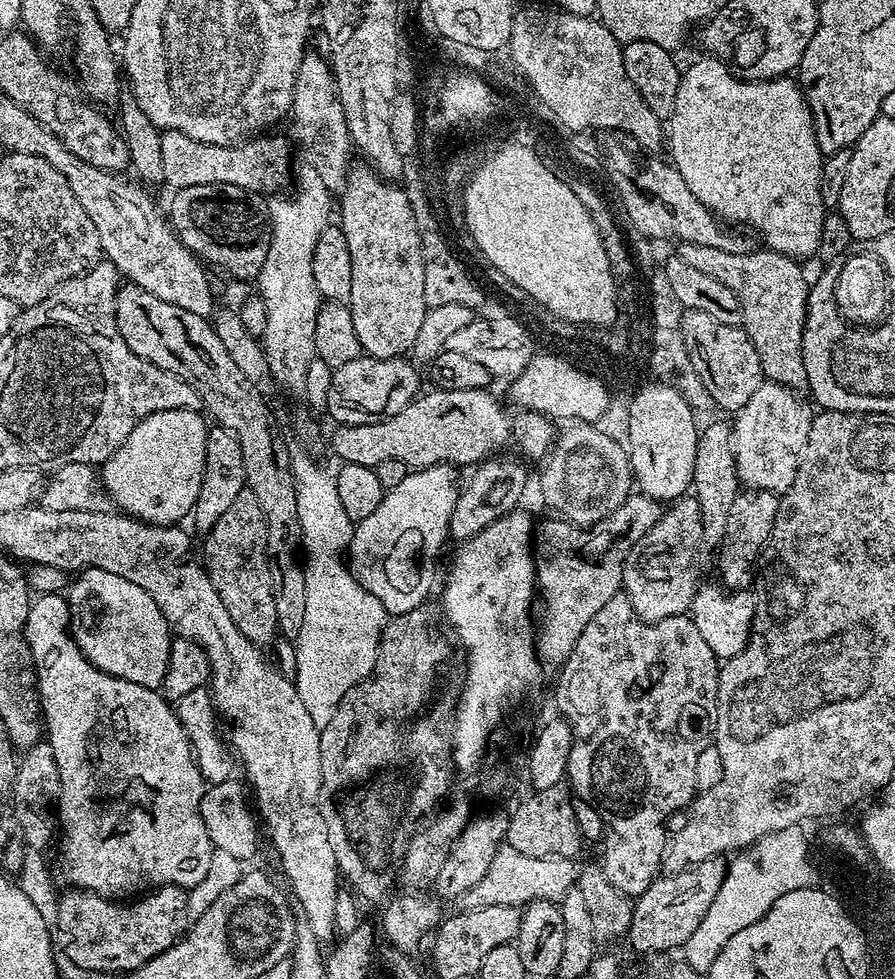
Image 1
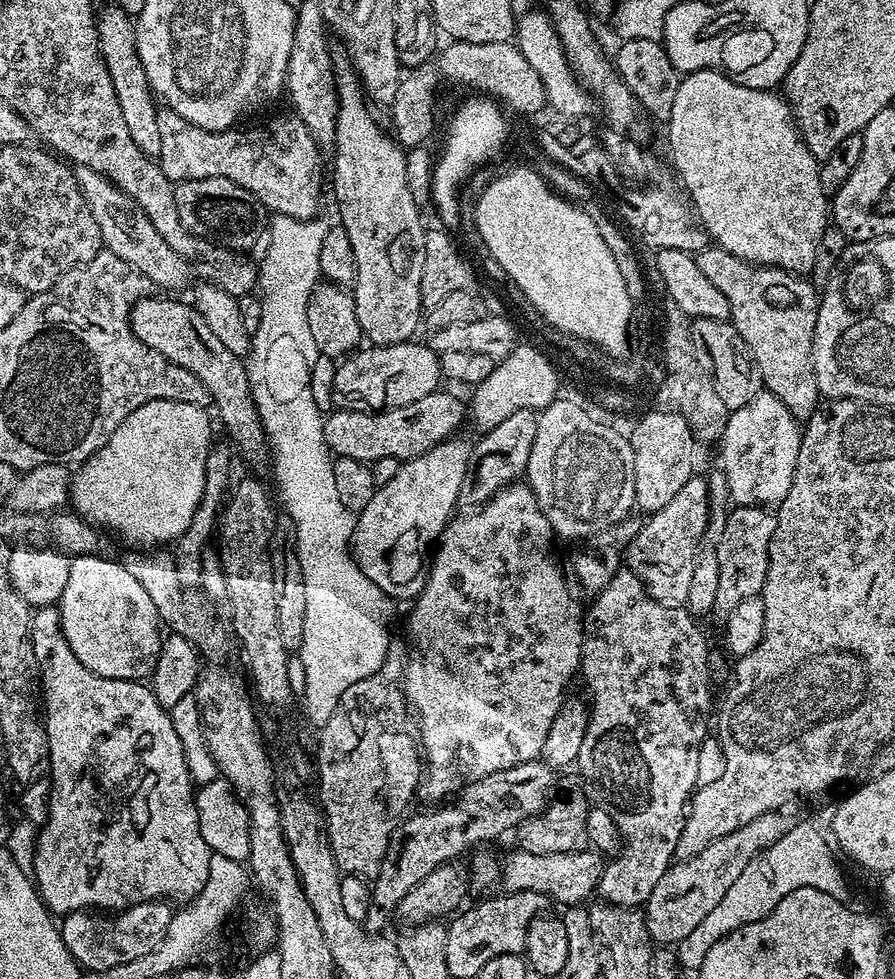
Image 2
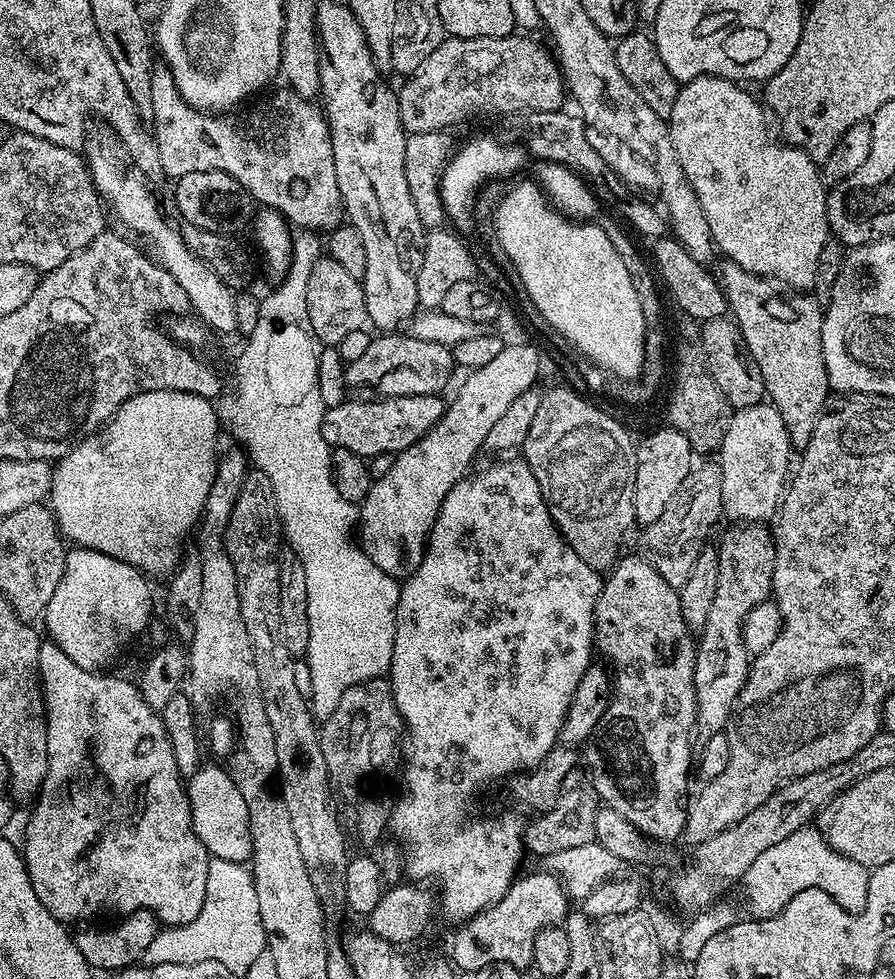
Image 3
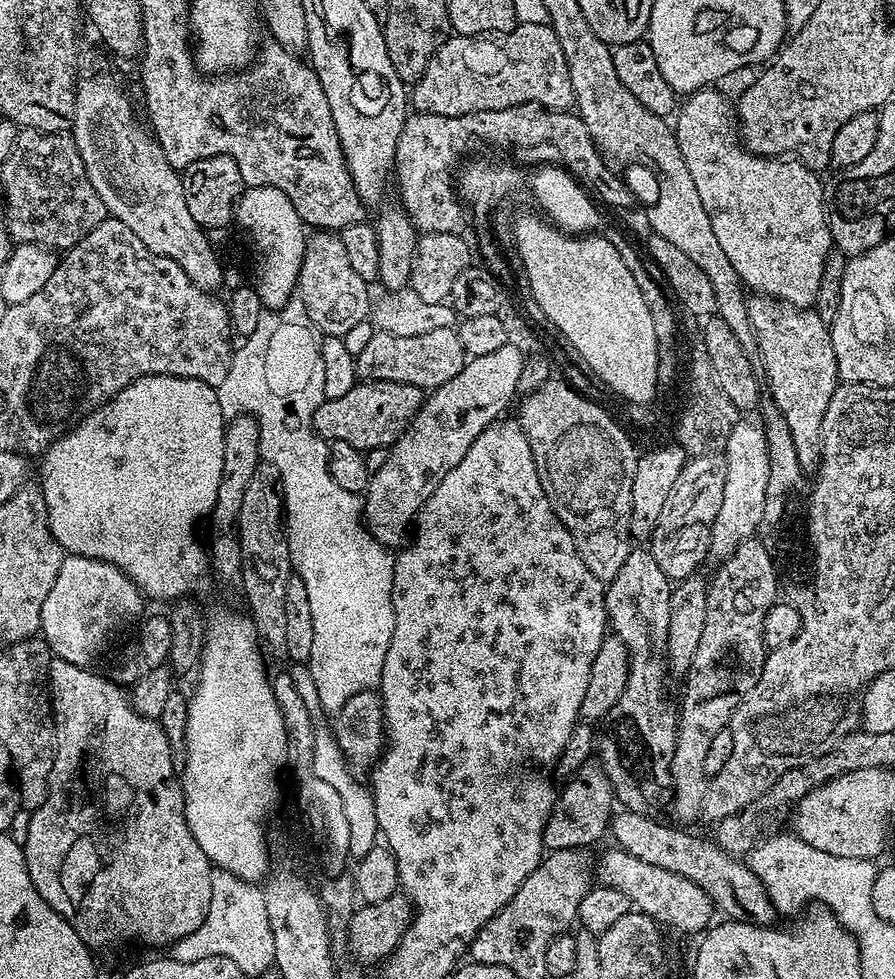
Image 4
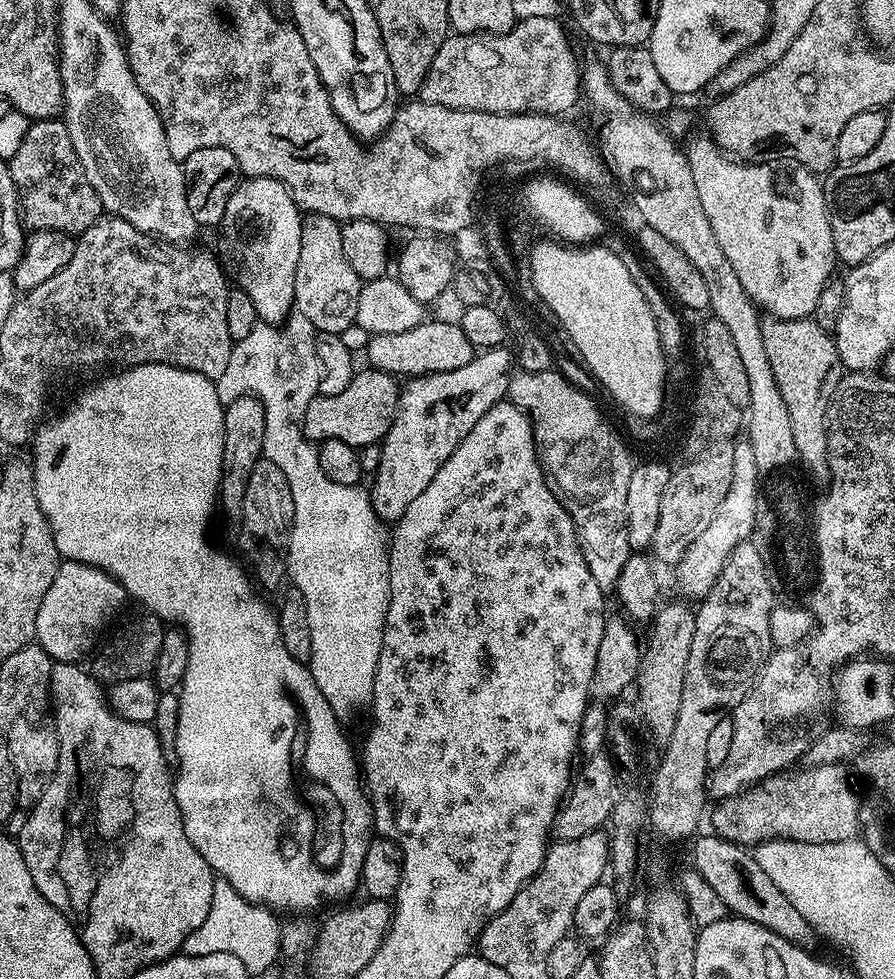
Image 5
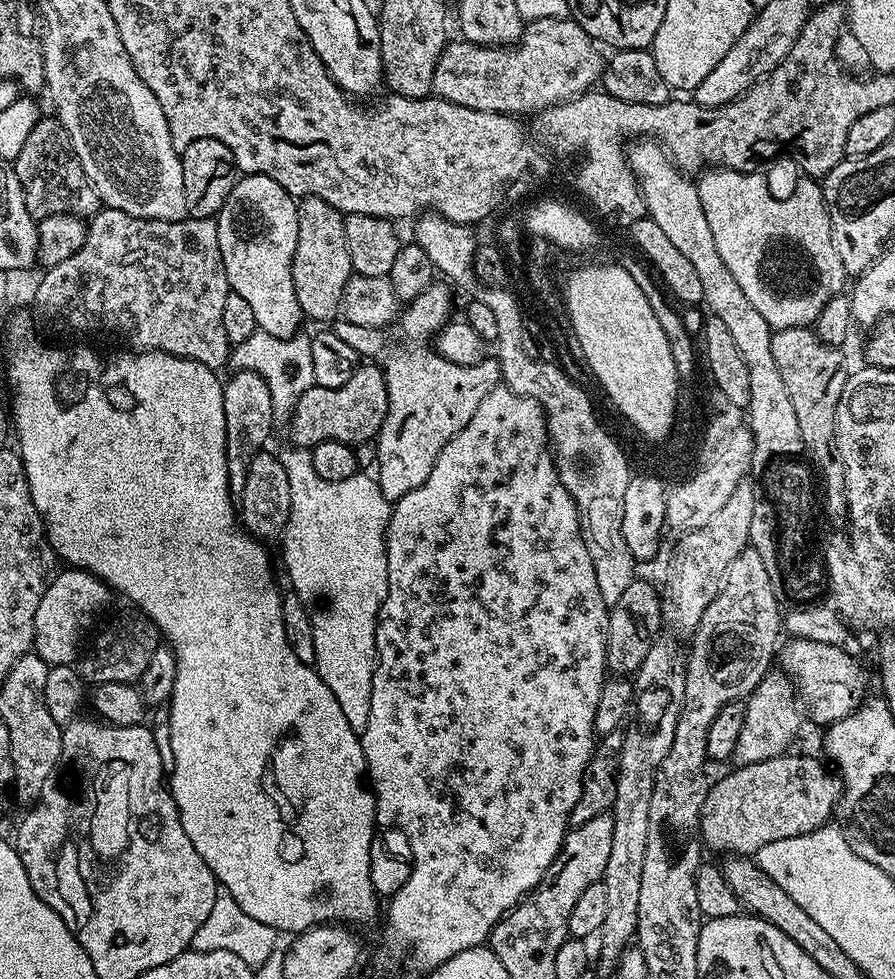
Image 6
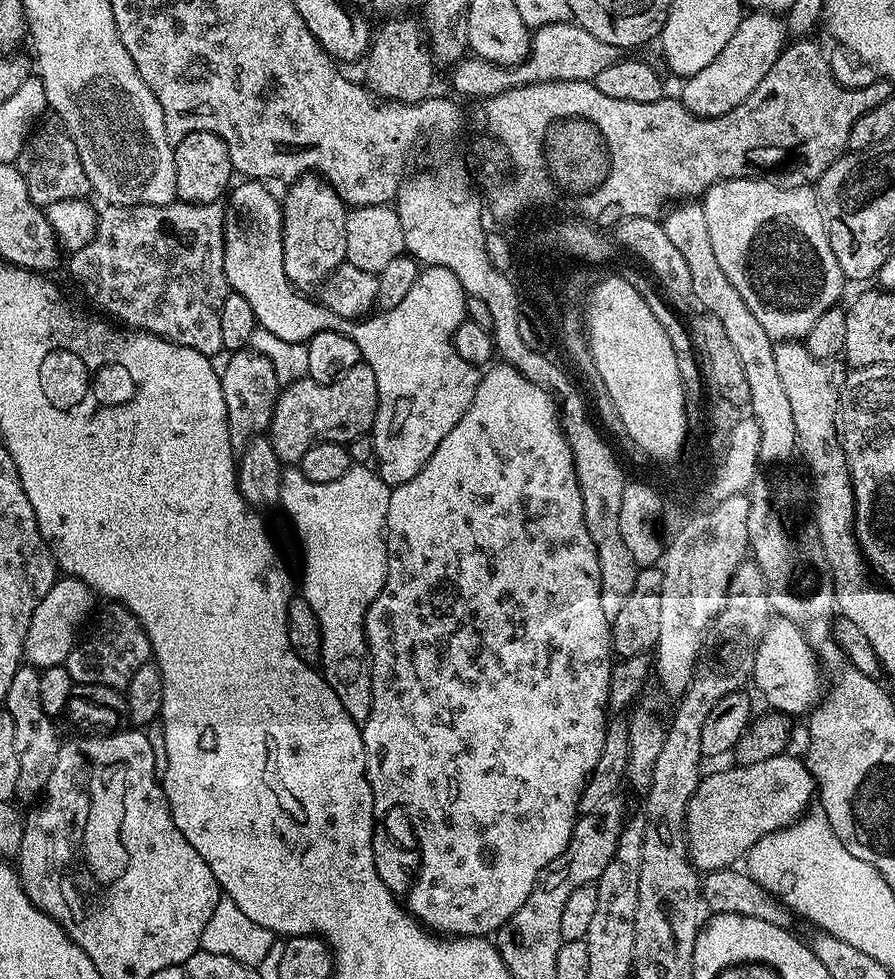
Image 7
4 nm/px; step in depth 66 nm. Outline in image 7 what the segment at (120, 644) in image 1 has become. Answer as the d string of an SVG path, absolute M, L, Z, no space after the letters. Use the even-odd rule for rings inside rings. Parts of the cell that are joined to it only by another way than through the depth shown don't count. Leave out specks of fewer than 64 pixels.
M72 576L57 579L56 584L50 586L46 598L38 602L34 618L30 618L30 630L26 630L24 643L24 660L31 667L41 670L61 667L72 647L76 645L82 629L93 615L92 599L94 599L92 589L87 588L81 580L75 580Z

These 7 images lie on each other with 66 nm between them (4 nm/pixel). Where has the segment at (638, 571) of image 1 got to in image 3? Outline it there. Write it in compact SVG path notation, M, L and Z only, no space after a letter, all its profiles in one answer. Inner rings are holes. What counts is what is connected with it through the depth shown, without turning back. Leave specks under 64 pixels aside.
M719 463L697 465L688 472L670 498L657 522L647 525L643 553L668 585L679 588L684 585L694 566L695 552L710 528L723 517L721 506L721 470Z

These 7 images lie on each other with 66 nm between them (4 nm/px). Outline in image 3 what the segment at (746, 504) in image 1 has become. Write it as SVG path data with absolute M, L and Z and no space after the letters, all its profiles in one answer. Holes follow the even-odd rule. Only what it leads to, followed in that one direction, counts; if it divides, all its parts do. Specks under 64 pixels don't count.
M740 522L718 544L718 590L710 602L710 618L699 633L694 664L694 694L696 695L695 735L701 741L727 725L736 699L750 667L750 653L743 640L743 626L747 615L772 596L772 579L776 565L774 532L764 522Z

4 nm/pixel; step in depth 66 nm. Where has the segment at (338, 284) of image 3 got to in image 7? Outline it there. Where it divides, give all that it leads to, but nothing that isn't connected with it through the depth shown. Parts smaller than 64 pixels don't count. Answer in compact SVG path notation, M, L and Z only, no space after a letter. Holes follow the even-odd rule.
M319 174L301 176L298 180L291 181L289 190L282 196L284 215L284 250L285 274L297 290L306 290L323 285L324 281L332 275L332 271L345 263L346 254L346 218L349 209L344 199L328 185L327 180Z

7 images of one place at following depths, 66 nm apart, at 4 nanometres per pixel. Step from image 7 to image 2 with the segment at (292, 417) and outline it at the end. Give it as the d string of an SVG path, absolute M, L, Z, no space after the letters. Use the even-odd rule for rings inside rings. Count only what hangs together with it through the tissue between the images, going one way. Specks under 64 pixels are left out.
M437 390L426 394L426 398L418 398L418 402L410 402L410 406L401 408L386 408L383 410L360 410L364 412L339 412L333 411L324 421L324 441L331 450L333 457L354 458L371 462L378 458L398 458L401 462L412 460L426 450L438 446L444 440L455 437L456 432L466 420L466 404L456 396L451 396L445 390Z

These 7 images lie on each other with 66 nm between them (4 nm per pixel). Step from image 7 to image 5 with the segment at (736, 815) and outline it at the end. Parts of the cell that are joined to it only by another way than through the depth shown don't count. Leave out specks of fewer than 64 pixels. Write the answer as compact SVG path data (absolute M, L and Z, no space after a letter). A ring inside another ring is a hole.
M814 764L801 769L801 772L767 776L729 800L719 801L716 809L710 812L715 835L741 846L755 846L766 840L829 844L857 839L862 828L862 800L852 789L847 767L844 764Z

